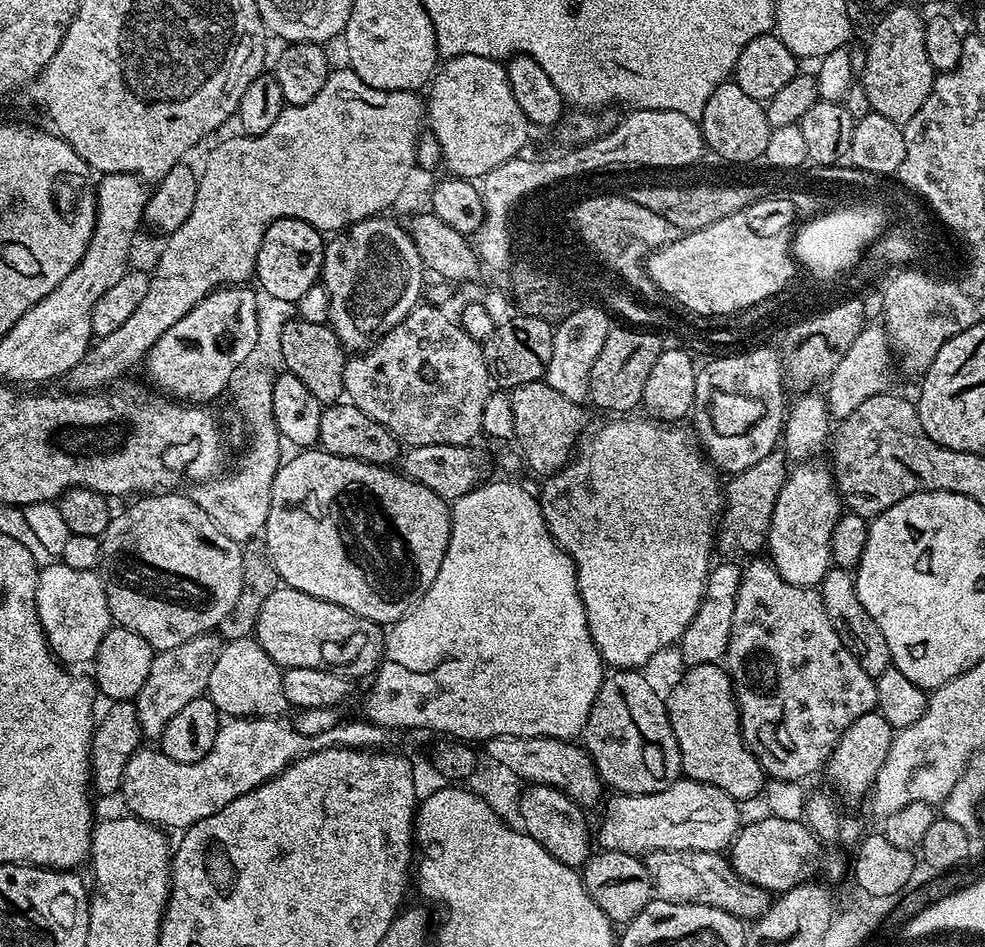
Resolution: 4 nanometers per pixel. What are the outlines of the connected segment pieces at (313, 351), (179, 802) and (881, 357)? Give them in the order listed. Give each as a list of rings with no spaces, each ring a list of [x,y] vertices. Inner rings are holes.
[[[299,318],[289,320],[276,341],[280,347],[285,368],[299,378],[322,406],[335,404],[344,396],[344,372],[348,361],[346,350],[331,325],[306,322]]]
[[[228,718],[221,723],[218,734],[214,738],[214,746],[210,746],[210,754],[206,754],[206,758],[193,764],[174,762],[159,750],[135,752],[124,771],[122,797],[124,796],[124,804],[128,807],[125,809],[138,820],[146,820],[150,824],[163,826],[165,829],[180,828],[179,830],[186,830],[192,824],[197,824],[202,818],[210,818],[210,814],[222,810],[222,806],[234,802],[234,798],[254,790],[259,784],[265,784],[267,780],[273,780],[299,756],[307,756],[309,752],[317,752],[323,748],[376,750],[387,745],[384,743],[390,736],[389,729],[380,728],[376,724],[369,724],[363,718],[357,720],[357,724],[338,722],[335,727],[322,734],[303,736],[291,727],[288,729],[279,724],[281,721],[276,718]]]
[[[871,324],[860,329],[858,338],[854,338],[852,345],[837,359],[840,361],[828,380],[826,403],[829,417],[833,421],[845,420],[851,412],[858,410],[858,406],[862,406],[862,402],[866,402],[866,398],[889,387],[888,367],[894,364],[892,345],[888,343],[888,334],[881,325]]]

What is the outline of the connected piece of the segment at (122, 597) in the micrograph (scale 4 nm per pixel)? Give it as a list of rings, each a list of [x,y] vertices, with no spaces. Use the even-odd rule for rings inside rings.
[[[168,492],[165,496],[156,495],[160,494],[141,495],[137,499],[140,500],[137,504],[130,505],[125,512],[120,512],[117,516],[115,513],[109,519],[108,529],[104,531],[100,546],[102,550],[100,568],[102,569],[104,589],[106,590],[106,598],[108,599],[113,621],[119,627],[126,630],[134,630],[134,634],[146,638],[146,642],[152,649],[156,652],[162,652],[170,650],[174,646],[179,646],[182,642],[190,642],[190,638],[203,636],[219,629],[220,623],[232,613],[234,606],[238,602],[238,594],[242,590],[242,548],[241,545],[224,533],[224,529],[217,526],[214,517],[205,508],[200,507],[192,499],[191,495],[184,494],[184,496],[179,496],[176,492]]]

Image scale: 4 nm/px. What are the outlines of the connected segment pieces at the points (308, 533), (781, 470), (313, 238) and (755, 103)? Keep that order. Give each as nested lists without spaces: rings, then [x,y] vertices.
[[[313,446],[307,450],[295,453],[293,460],[285,459],[274,476],[272,497],[270,498],[270,514],[264,523],[262,539],[268,547],[268,557],[272,565],[276,567],[277,577],[287,587],[294,590],[302,590],[319,600],[334,602],[362,618],[374,621],[381,626],[391,626],[397,620],[401,620],[412,607],[413,597],[418,598],[434,582],[438,574],[438,566],[442,566],[442,558],[448,549],[450,542],[450,530],[452,529],[452,513],[449,501],[444,500],[434,490],[430,490],[425,484],[421,484],[415,478],[409,478],[403,474],[395,476],[393,469],[379,464],[367,464],[354,458],[342,458]]]
[[[777,450],[769,454],[766,458],[762,458],[762,462],[754,462],[754,466],[750,466],[744,472],[735,473],[731,477],[732,480],[726,484],[726,499],[722,504],[722,515],[718,520],[718,548],[724,552],[752,552],[748,554],[756,554],[756,552],[765,547],[768,539],[768,531],[770,530],[770,522],[772,521],[772,507],[776,505],[778,494],[782,490],[786,479],[786,467],[784,468],[784,460],[786,456],[783,451]]]
[[[283,216],[282,219],[276,220],[266,230],[266,234],[262,238],[262,246],[258,250],[254,276],[257,281],[260,279],[259,287],[276,298],[293,302],[300,300],[302,294],[306,294],[306,290],[310,290],[310,286],[314,286],[321,279],[324,270],[325,247],[326,240],[320,229],[306,223],[305,220],[295,216]]]
[[[725,82],[716,87],[701,110],[698,121],[708,148],[732,164],[748,164],[756,159],[759,161],[773,130],[768,121],[767,107],[761,101],[750,98],[750,94],[745,94],[742,86],[734,82]]]

